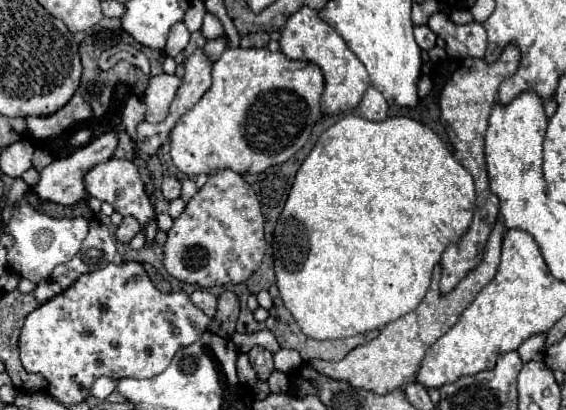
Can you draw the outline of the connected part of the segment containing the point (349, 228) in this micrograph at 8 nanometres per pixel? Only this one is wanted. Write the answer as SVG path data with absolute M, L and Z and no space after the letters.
M388 111L387 119L381 123L375 123L365 117L349 113L349 115L341 117L335 125L331 125L319 137L317 145L311 149L311 153L299 167L293 187L291 187L291 193L289 193L289 199L277 219L275 235L273 235L273 257L275 258L275 285L279 289L283 305L289 309L289 313L293 315L293 319L297 321L301 331L307 337L319 339L319 341L345 339L345 337L353 337L353 335L367 333L373 329L381 329L383 325L397 321L405 313L413 311L421 303L421 299L425 297L425 293L429 289L433 267L441 261L441 255L449 245L461 241L461 237L465 235L465 231L471 225L473 211L475 211L473 177L463 169L463 165L457 159L453 159L451 151L443 145L443 141L429 127L425 127L407 116L388 118Z

